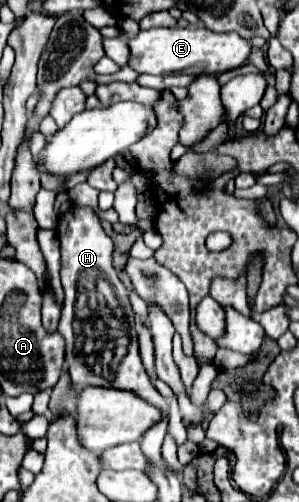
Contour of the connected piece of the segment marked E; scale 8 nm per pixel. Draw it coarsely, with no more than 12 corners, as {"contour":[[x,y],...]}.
{"contour":[[157,27],[129,39],[151,75],[221,75],[265,39],[207,27]]}

